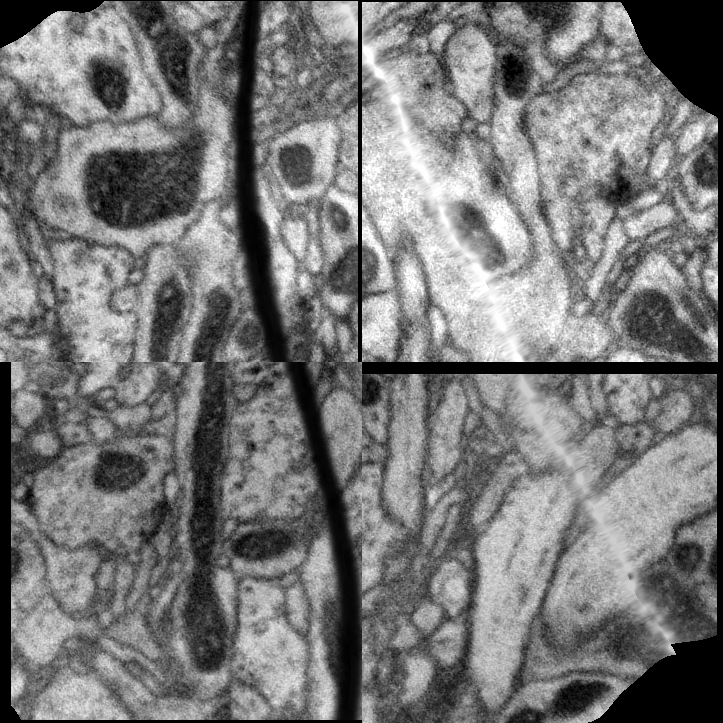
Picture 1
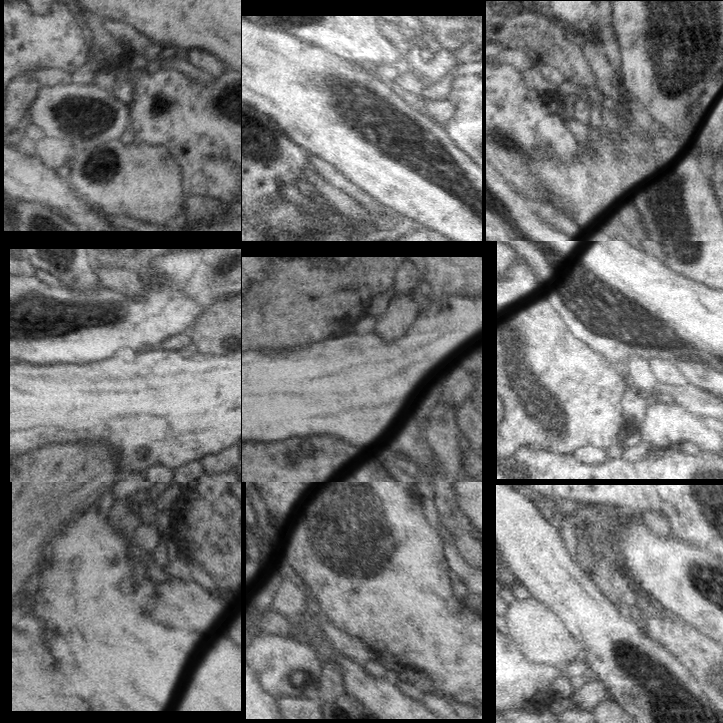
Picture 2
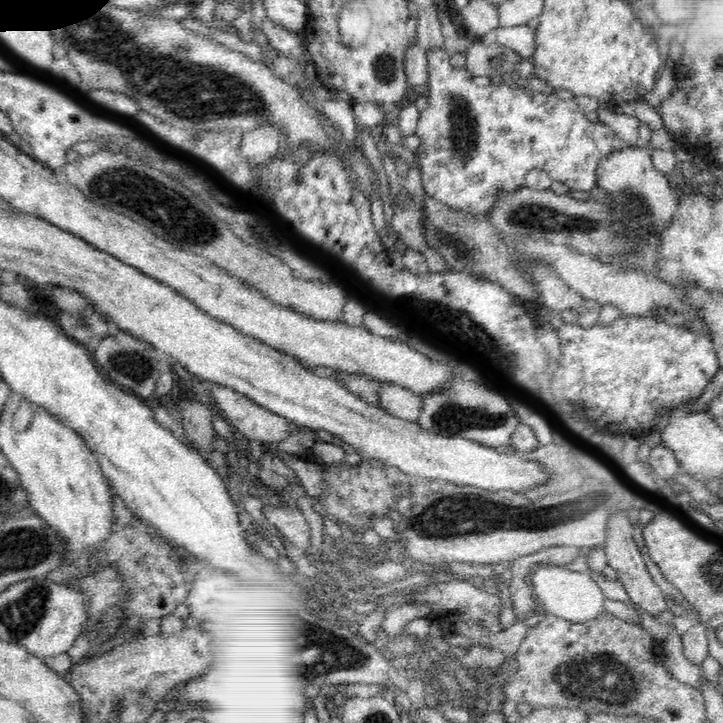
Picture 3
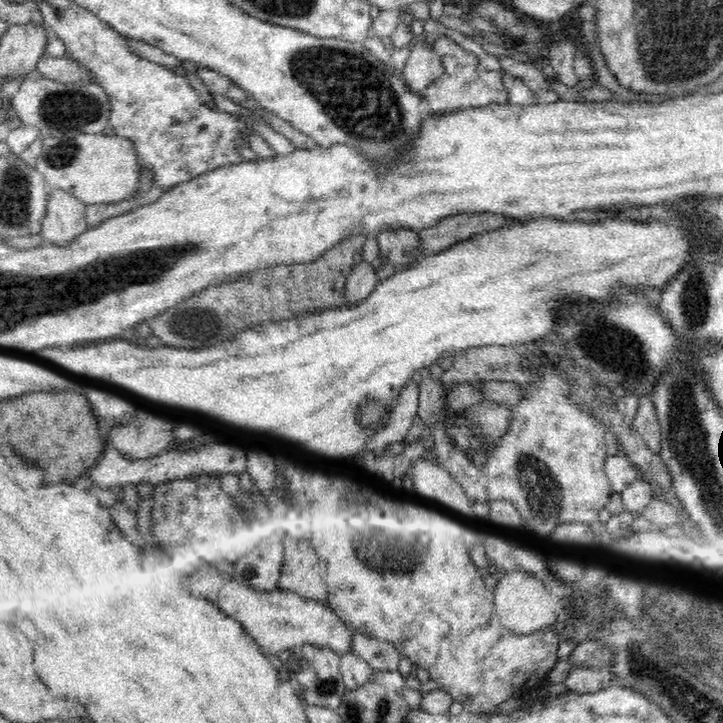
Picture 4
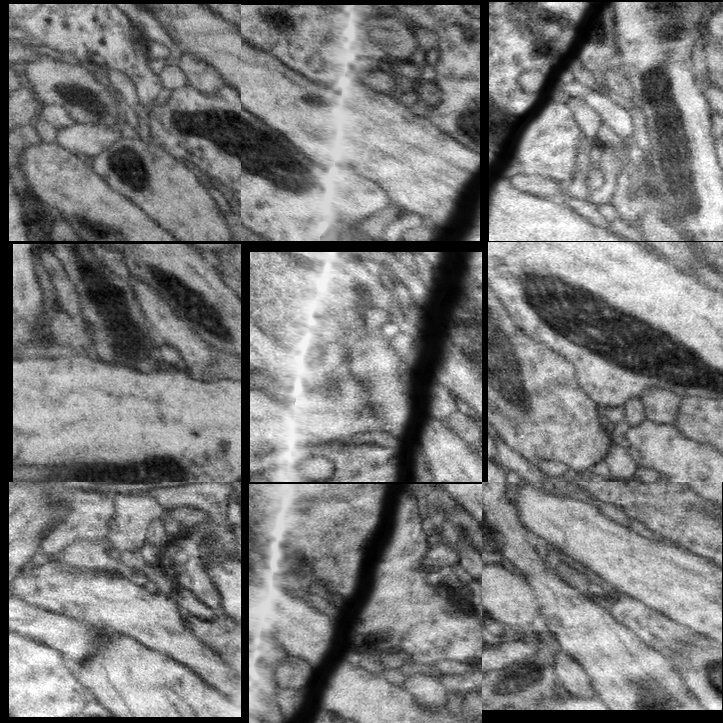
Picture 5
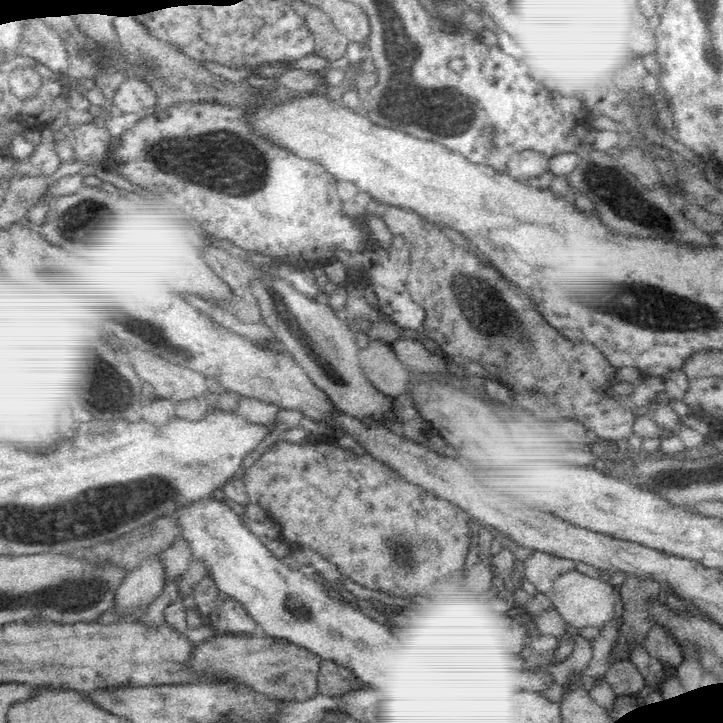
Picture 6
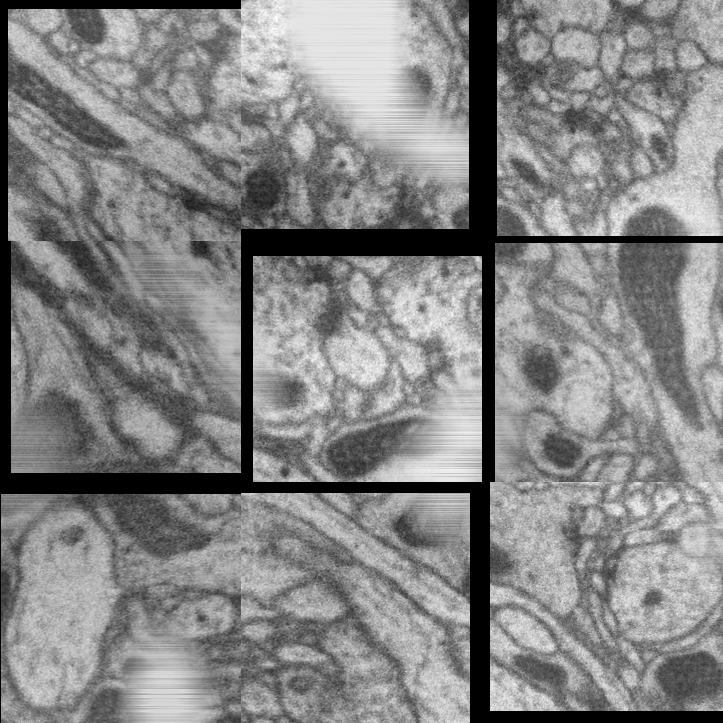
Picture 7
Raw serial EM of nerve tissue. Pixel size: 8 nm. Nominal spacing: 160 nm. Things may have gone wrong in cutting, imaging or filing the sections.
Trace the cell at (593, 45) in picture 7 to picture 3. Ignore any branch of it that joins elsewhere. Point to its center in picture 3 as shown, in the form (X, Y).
(526, 7)

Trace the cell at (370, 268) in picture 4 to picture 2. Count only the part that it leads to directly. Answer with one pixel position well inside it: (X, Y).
(394, 324)

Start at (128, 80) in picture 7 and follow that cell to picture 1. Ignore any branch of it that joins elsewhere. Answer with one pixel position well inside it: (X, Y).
(249, 708)

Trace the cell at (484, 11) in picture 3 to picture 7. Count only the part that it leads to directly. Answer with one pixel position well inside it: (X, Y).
(532, 48)

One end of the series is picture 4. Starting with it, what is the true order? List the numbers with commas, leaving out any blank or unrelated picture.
4, 2, 5, 6, 3, 1, 7

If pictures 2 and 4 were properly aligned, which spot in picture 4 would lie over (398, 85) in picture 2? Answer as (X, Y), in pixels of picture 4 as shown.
(382, 58)

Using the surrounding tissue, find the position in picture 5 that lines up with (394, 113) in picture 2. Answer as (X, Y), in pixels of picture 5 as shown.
(386, 103)

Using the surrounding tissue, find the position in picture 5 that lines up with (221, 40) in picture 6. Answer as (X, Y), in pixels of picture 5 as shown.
(277, 43)

